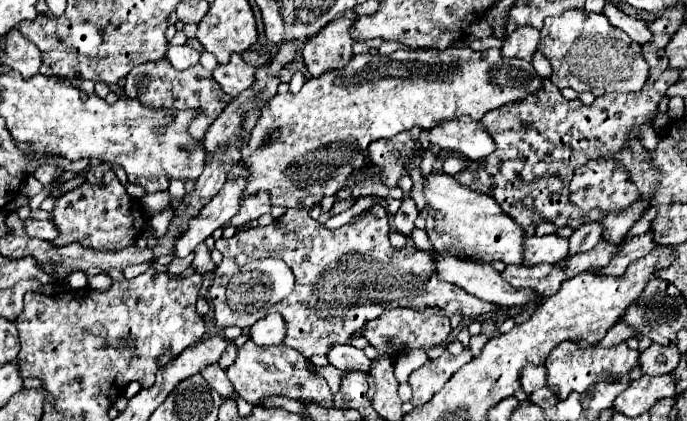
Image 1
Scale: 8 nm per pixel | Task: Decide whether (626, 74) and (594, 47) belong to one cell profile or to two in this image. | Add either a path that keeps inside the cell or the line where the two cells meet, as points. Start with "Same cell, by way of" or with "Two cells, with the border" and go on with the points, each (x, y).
Same cell, by way of (604, 68)

